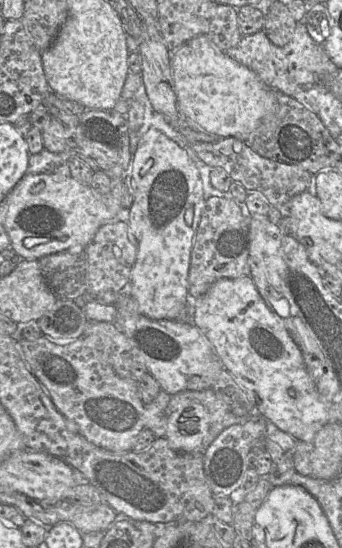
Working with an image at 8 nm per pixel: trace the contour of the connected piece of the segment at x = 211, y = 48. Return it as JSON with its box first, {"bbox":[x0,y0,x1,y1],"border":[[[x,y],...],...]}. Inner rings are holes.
{"bbox":[171,35,280,141],"border":[[[207,35],[194,37],[173,51],[171,74],[180,114],[184,114],[211,134],[233,137],[241,141],[246,141],[266,114],[274,108],[276,93],[280,92],[265,85],[254,71],[221,51]]]}

